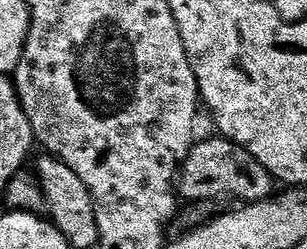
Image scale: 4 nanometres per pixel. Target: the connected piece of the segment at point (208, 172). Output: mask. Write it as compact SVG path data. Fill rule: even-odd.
M212 136L194 141L185 161L181 163L175 189L182 199L189 202L213 202L216 198L234 198L234 203L248 204L274 197L275 179L251 152L247 152L230 138Z

